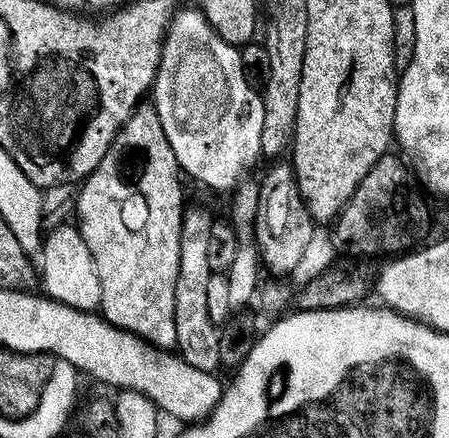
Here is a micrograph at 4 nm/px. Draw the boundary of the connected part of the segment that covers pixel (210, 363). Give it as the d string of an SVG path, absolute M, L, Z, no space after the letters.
M190 208L182 216L180 239L180 269L176 281L176 305L174 320L176 321L176 343L179 355L186 362L210 373L221 368L218 348L218 327L210 321L207 308L207 282L211 270L207 262L207 244L211 222L205 219L198 209Z

